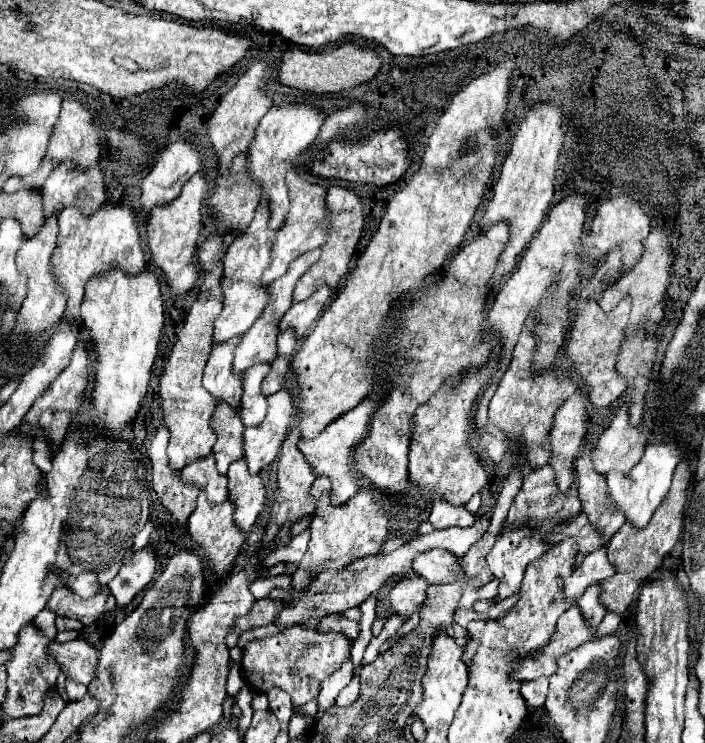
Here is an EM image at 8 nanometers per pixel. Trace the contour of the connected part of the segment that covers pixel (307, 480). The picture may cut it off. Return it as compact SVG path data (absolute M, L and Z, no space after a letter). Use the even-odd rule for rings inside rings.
M300 428L290 430L288 438L282 444L282 454L278 460L278 488L282 492L282 502L276 516L278 524L284 524L286 520L296 522L300 516L312 514L318 502L310 496L316 472L298 450L298 440Z

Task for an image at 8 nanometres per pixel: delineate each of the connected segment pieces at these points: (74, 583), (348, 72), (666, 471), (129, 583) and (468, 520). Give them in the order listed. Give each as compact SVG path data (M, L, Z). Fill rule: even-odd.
M82 572L80 576L66 576L66 574L62 574L64 576L64 580L66 580L66 586L70 588L70 590L74 590L78 596L82 596L82 598L88 598L88 596L92 596L92 594L96 594L98 592L98 582L96 582L96 574L94 572Z
M342 44L338 48L296 48L288 50L282 58L280 66L280 82L284 82L290 88L300 90L312 90L312 92L340 92L348 90L352 86L358 86L362 82L368 82L380 68L380 58L374 50L362 50L352 44Z
M658 442L658 444L652 444L652 446L646 448L642 460L628 474L622 474L622 472L614 470L614 472L610 472L606 476L608 488L610 488L610 496L624 510L628 522L632 522L638 528L644 528L650 522L654 510L666 498L666 492L670 490L672 474L676 470L678 462L682 460L682 456L684 456L684 448L680 444L676 444L676 442L668 442L668 444L666 442Z
M152 546L142 548L134 554L134 558L120 568L116 578L108 584L120 606L128 606L132 598L146 588L146 584L154 578L156 572L156 550Z
M436 498L430 512L430 522L436 530L450 528L450 526L472 526L476 522L476 516L466 510L466 504L454 506L444 498Z

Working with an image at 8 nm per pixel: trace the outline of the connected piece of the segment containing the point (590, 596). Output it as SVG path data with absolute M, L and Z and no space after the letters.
M592 584L580 598L578 606L582 608L582 614L588 618L588 622L592 626L598 626L602 622L602 618L606 616L606 606L600 600L600 584Z

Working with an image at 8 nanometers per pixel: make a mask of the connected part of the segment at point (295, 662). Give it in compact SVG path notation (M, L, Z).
M326 616L326 620L320 622L318 632L304 626L292 626L276 636L252 640L244 646L244 656L242 656L244 680L256 692L268 692L270 688L278 686L290 694L294 706L304 706L306 702L318 696L322 680L334 674L350 658L350 640L344 634L356 638L358 622L348 622L348 620L338 622L338 616Z

